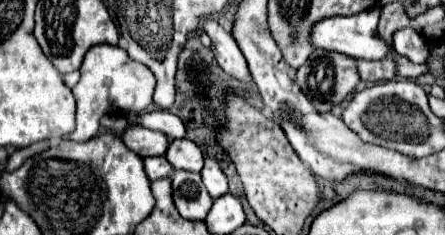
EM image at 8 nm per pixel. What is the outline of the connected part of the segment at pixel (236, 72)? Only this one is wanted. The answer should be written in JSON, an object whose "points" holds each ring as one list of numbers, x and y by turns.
{"points":[[203,21,203,31,211,37,211,49,215,53,217,63,221,65,223,71,227,71,229,75,233,75,235,79,247,81,251,83,251,75,247,71,247,63,245,57,241,53,241,49,237,47,235,39,217,23,217,21]]}

